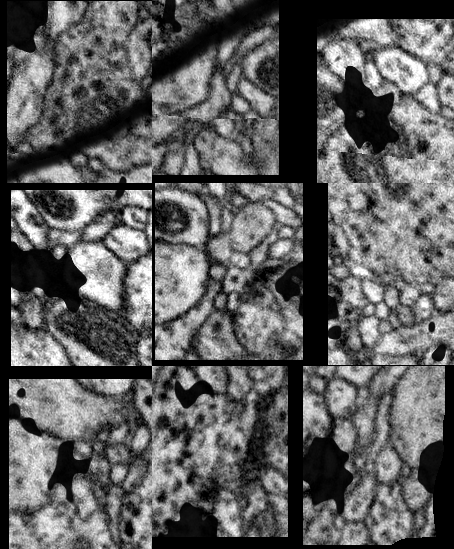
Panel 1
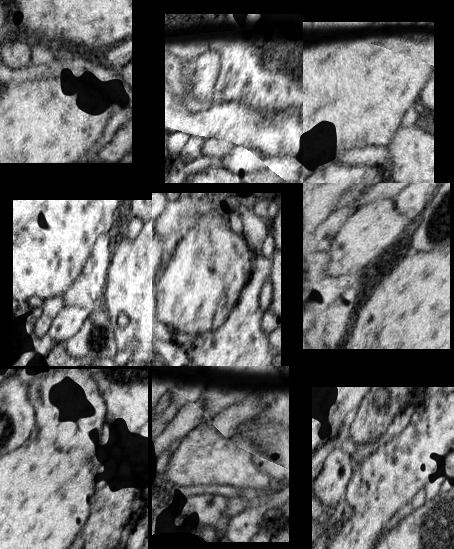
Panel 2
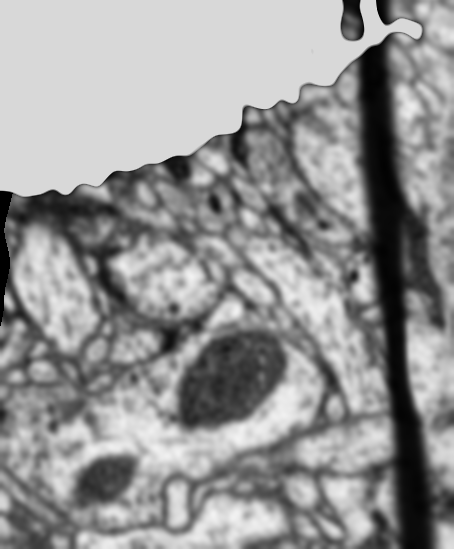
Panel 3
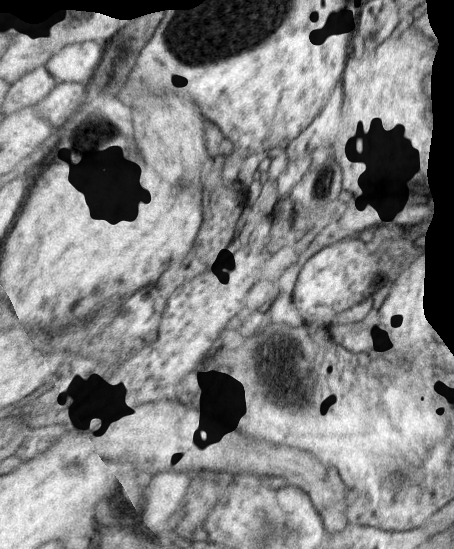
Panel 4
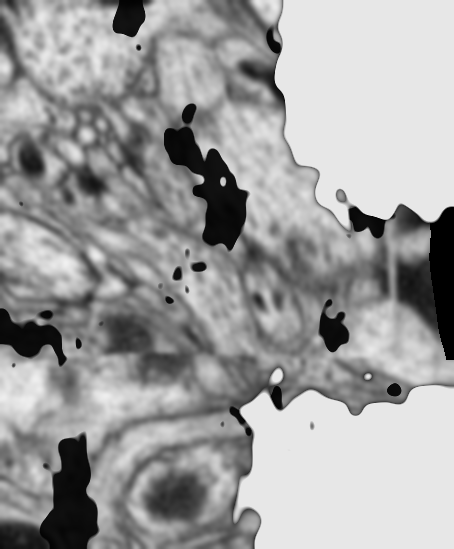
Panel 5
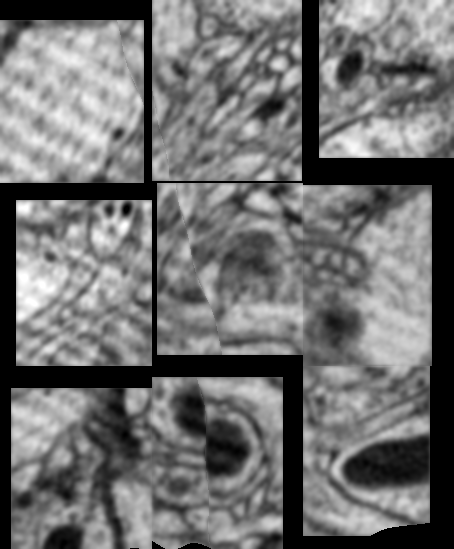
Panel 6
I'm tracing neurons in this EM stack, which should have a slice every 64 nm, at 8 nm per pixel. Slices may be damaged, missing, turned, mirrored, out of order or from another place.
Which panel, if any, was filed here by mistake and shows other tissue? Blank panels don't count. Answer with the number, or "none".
1

